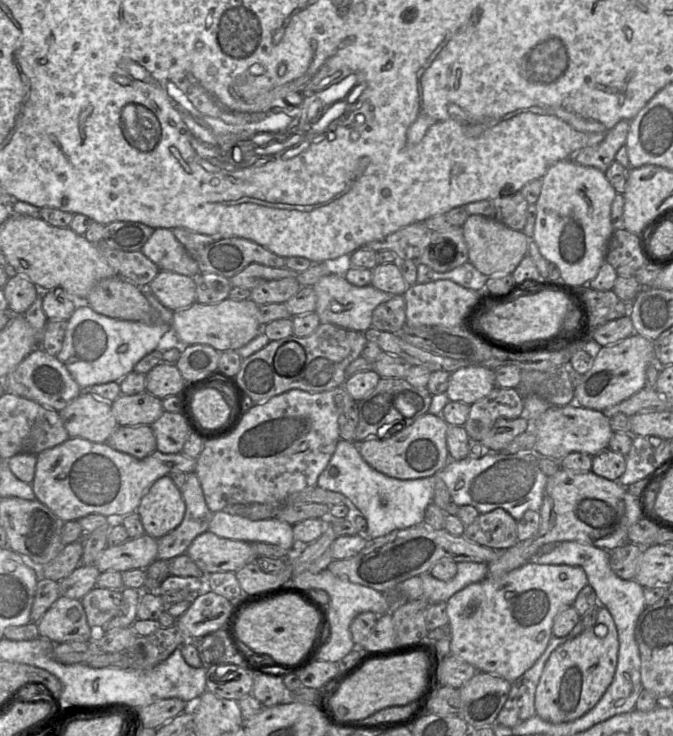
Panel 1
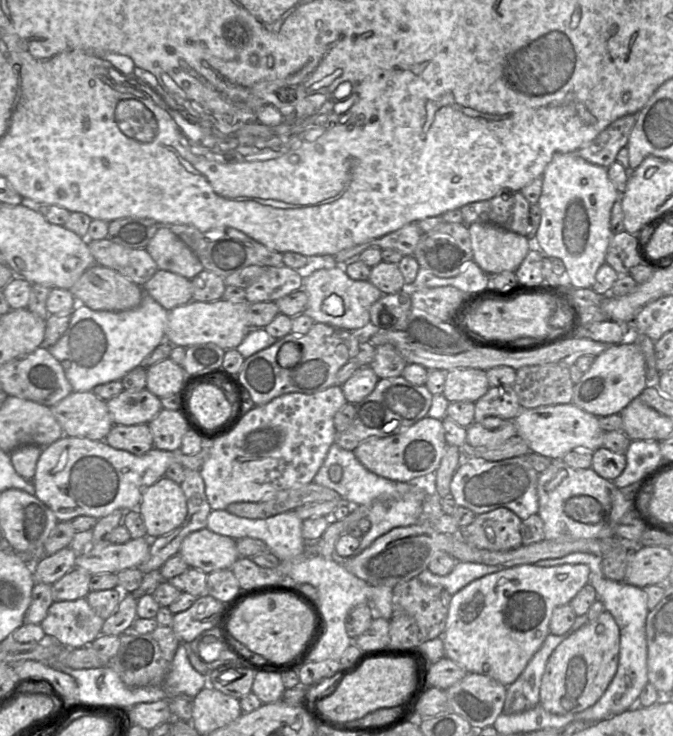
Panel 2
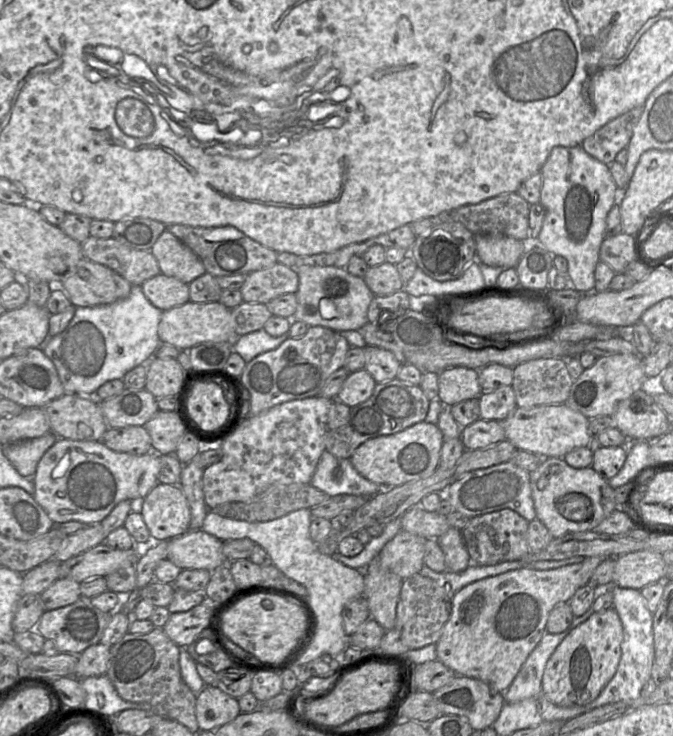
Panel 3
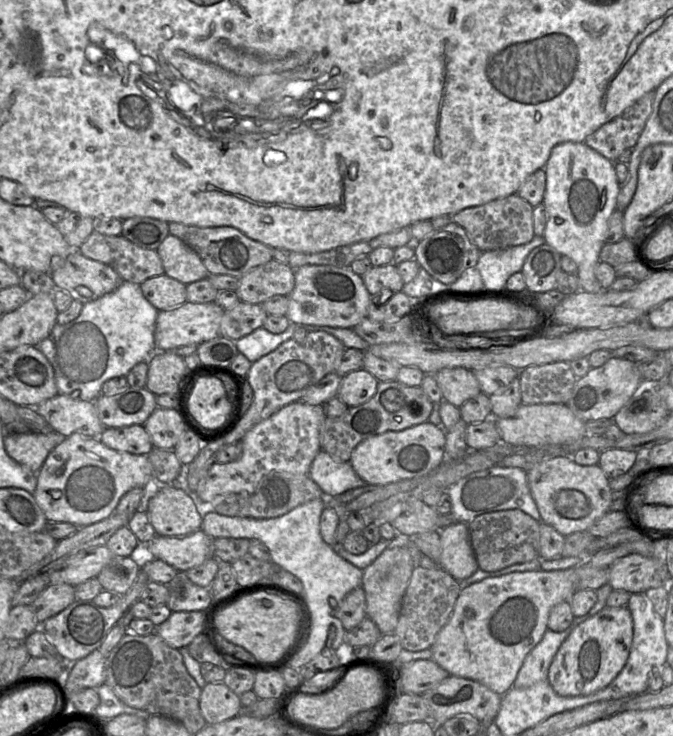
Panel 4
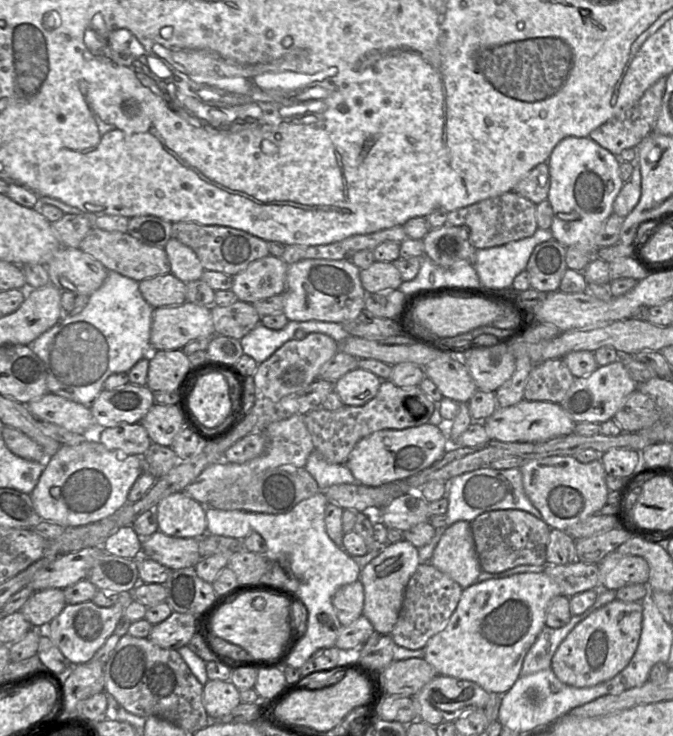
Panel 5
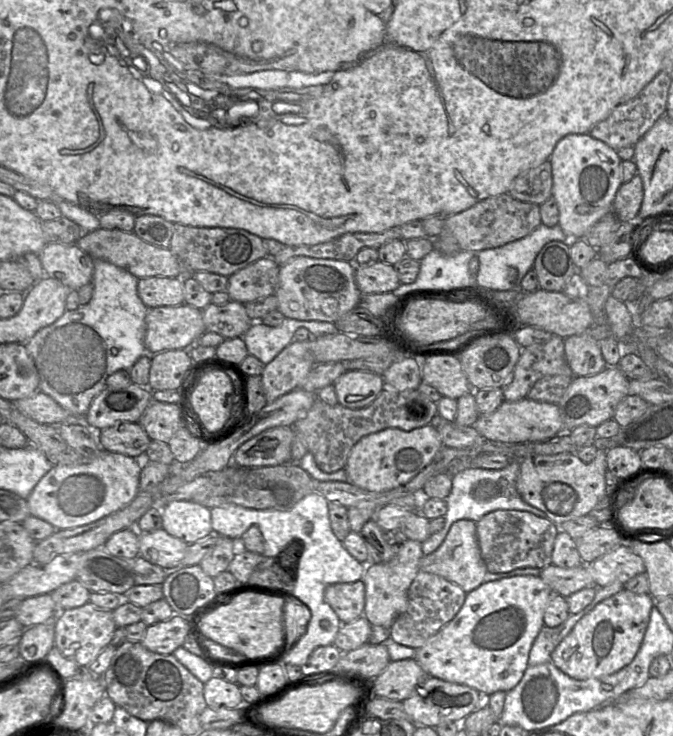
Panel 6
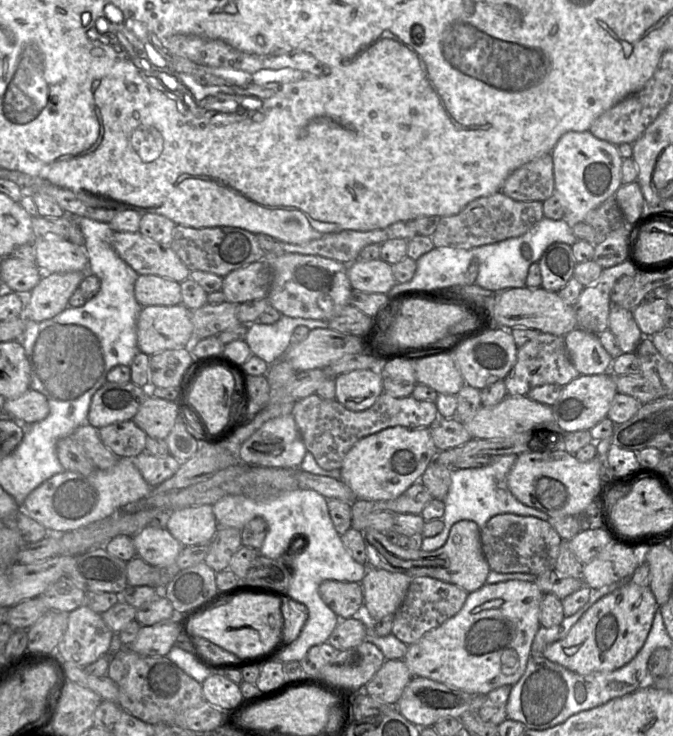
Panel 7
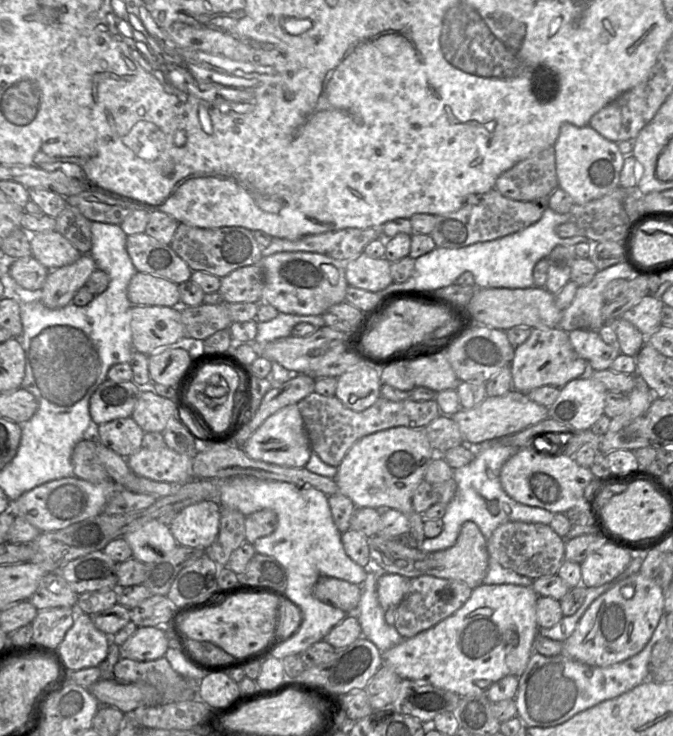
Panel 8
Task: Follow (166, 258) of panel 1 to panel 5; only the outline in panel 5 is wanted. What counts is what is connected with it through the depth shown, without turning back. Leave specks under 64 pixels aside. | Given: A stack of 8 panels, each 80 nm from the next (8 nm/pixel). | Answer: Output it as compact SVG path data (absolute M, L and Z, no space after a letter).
M171 237L164 250L170 262L170 273L184 283L201 279L204 268L190 247Z

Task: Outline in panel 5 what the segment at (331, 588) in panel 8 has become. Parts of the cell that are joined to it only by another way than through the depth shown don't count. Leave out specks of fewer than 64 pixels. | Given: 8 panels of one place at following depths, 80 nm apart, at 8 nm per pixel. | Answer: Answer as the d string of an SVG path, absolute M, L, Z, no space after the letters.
M361 581L341 587L333 596L332 604L343 626L348 626L363 615L364 587Z

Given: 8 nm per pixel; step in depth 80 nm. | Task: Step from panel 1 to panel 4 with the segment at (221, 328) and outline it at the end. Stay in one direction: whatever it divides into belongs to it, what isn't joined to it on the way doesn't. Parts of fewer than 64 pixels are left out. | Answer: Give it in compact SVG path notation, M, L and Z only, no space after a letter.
M185 302L171 310L160 310L154 339L156 351L199 345L220 336L225 310L215 302Z

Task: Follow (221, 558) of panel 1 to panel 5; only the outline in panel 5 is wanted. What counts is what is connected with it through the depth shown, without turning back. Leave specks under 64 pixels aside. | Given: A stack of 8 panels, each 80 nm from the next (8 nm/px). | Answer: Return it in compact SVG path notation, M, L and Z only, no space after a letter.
M156 531L142 539L144 555L170 570L195 567L200 561L199 538L179 538Z

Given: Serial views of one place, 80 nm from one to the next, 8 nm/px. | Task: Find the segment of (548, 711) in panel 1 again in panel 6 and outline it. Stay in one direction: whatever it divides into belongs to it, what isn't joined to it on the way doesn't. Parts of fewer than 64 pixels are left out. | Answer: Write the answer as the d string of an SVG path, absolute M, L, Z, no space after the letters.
M625 589L597 604L580 619L551 654L551 662L564 674L576 680L611 675L630 664L642 644L655 600L650 594L635 594Z

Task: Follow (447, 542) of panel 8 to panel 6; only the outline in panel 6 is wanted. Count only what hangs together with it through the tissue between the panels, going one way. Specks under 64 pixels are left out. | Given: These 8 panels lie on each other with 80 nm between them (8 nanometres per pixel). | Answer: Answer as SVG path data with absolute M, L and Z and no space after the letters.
M511 459L510 464L499 470L482 468L469 468L452 477L452 489L446 499L447 512L444 515L445 524L441 531L431 534L422 543L423 555L429 555L439 548L449 532L451 525L461 519L478 522L484 515L496 510L527 511L541 519L547 519L547 515L541 510L526 503L516 489L516 482L520 470L520 460Z

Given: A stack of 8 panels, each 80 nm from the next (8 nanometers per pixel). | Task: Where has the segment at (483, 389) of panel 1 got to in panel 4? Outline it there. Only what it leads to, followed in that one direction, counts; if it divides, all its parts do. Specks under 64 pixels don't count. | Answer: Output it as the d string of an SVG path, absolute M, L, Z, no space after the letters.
M444 368L434 374L443 401L459 408L480 391L474 373L466 368Z

